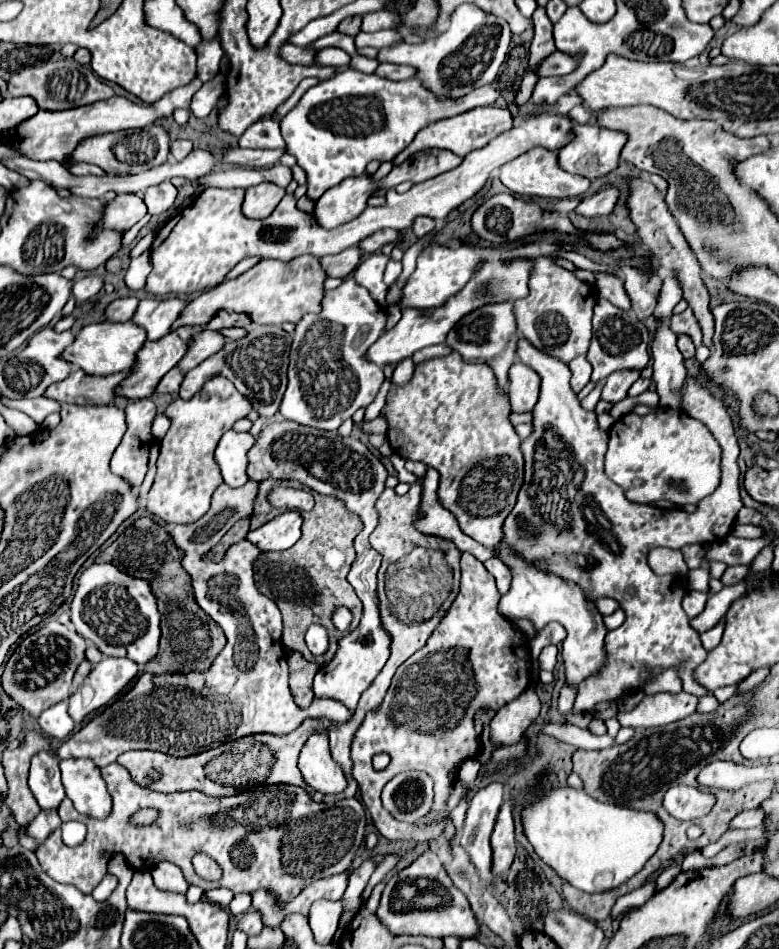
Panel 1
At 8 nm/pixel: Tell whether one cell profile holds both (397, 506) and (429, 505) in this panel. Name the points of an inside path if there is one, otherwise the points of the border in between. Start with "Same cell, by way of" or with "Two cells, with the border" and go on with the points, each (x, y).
Two cells, with the border (422, 482), (422, 495), (416, 512), (416, 517), (413, 521), (414, 526), (421, 533), (433, 537), (445, 538), (449, 541), (452, 541), (462, 552)

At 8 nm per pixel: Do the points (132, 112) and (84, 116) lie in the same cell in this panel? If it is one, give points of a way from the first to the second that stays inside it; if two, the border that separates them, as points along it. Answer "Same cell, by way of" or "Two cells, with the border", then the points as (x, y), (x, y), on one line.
Same cell, by way of (107, 120)

